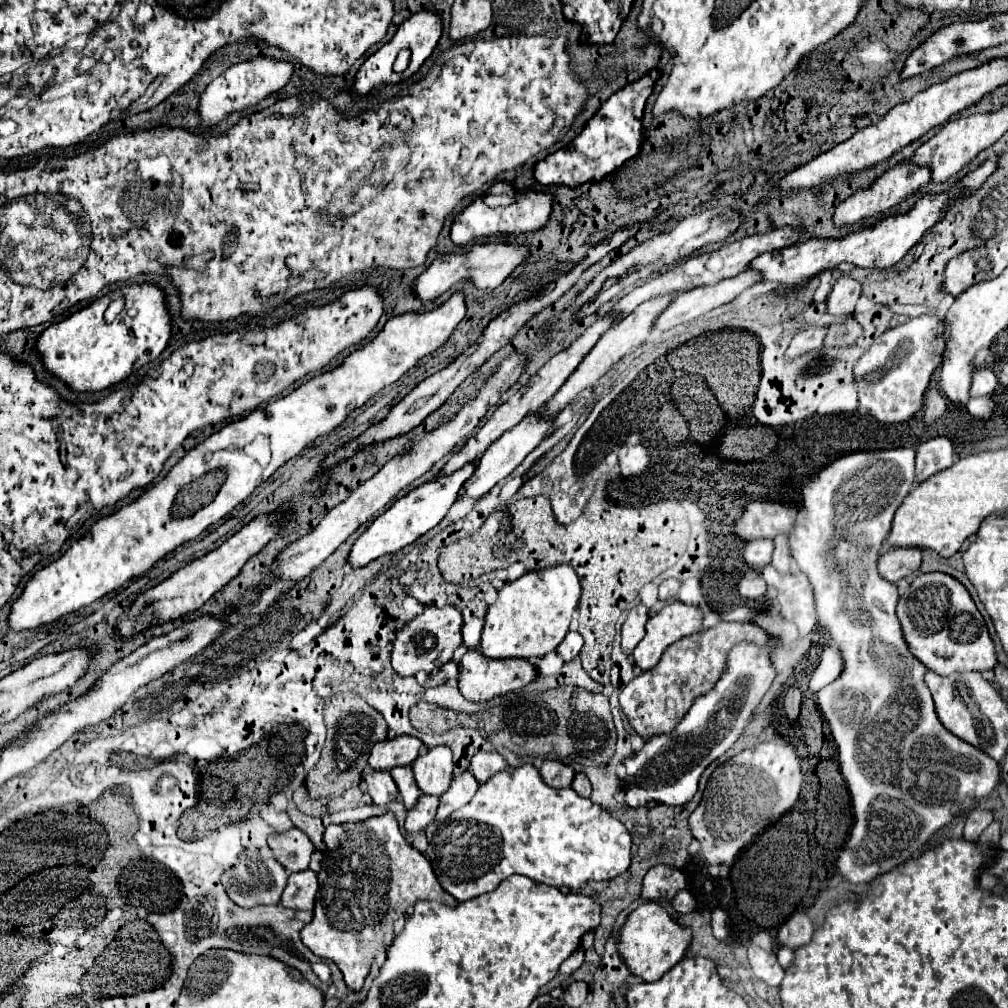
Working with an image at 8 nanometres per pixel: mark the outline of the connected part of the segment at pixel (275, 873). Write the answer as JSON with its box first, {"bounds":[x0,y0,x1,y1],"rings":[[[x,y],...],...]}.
{"bounds":[221,850,287,908],"rings":[[[247,850],[241,854],[239,862],[221,876],[221,882],[235,904],[253,908],[259,904],[279,904],[283,888],[287,884],[287,874],[275,858],[261,858],[257,850]]]}

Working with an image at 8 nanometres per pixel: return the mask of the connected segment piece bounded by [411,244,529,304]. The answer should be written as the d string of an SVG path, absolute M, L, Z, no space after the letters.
M477 244L463 254L441 254L431 262L431 266L423 274L415 278L411 292L423 304L429 304L435 302L443 292L465 280L473 282L473 286L479 290L495 290L525 260L527 254L529 254L527 248L513 244Z

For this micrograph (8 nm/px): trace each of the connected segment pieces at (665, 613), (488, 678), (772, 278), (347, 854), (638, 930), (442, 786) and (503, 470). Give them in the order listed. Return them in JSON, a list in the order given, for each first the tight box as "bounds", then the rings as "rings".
[{"bounds":[633,602,703,670],"rings":[[[671,602],[661,612],[649,618],[645,638],[635,646],[633,658],[641,670],[653,668],[663,650],[683,636],[691,636],[703,630],[701,606],[689,606],[685,602]]]},{"bounds":[459,650,539,702],"rings":[[[471,650],[461,660],[461,674],[459,674],[459,690],[471,702],[489,702],[495,696],[503,696],[515,690],[525,688],[527,684],[539,678],[537,668],[529,660],[491,660],[485,658],[481,652]]]},{"bounds":[749,162,997,294],"rings":[[[985,162],[977,170],[969,172],[951,192],[923,196],[921,200],[917,200],[917,204],[907,214],[889,216],[889,218],[881,220],[877,226],[853,232],[841,240],[805,240],[805,242],[787,246],[783,250],[765,252],[749,264],[749,270],[757,270],[761,274],[761,282],[777,282],[779,286],[773,290],[773,294],[777,294],[777,292],[799,292],[823,270],[837,268],[839,264],[845,264],[845,262],[863,266],[863,268],[879,268],[879,270],[889,268],[889,266],[897,264],[909,252],[909,248],[919,242],[919,238],[923,236],[923,232],[927,228],[931,228],[937,220],[941,220],[951,196],[961,196],[967,190],[979,188],[979,184],[983,184],[987,180],[987,176],[991,176],[995,172],[995,168],[997,168],[997,162]]]},{"bounds":[301,812,457,992],"rings":[[[391,812],[383,816],[369,818],[365,822],[349,822],[349,824],[331,824],[323,836],[327,848],[323,850],[323,868],[319,872],[319,892],[315,902],[315,916],[309,924],[305,924],[301,932],[301,940],[307,948],[313,950],[319,958],[333,960],[343,972],[345,984],[359,992],[365,984],[365,978],[371,970],[375,954],[381,946],[389,946],[393,940],[393,922],[401,914],[409,916],[413,912],[415,902],[419,900],[439,900],[449,906],[457,906],[457,900],[445,892],[433,874],[429,860],[405,842],[397,820]]]},{"bounds":[619,902,693,982],"rings":[[[645,902],[631,912],[619,934],[619,952],[633,974],[639,974],[645,982],[655,982],[667,974],[679,960],[685,958],[693,932],[689,926],[675,922],[669,912],[657,902]]]},{"bounds":[413,746,453,796],"rings":[[[445,746],[427,750],[427,754],[419,756],[413,762],[413,774],[415,774],[417,786],[421,788],[423,794],[441,796],[443,792],[447,792],[447,788],[453,780],[451,750]]]},{"bounds":[459,412,553,500],"rings":[[[535,412],[535,414],[527,416],[527,418],[525,418],[521,424],[517,424],[515,428],[511,428],[509,432],[505,432],[505,434],[503,434],[497,442],[493,442],[493,444],[487,448],[487,452],[479,458],[479,464],[477,464],[473,476],[463,484],[463,488],[461,488],[461,492],[459,492],[459,498],[473,498],[473,500],[483,498],[497,482],[501,482],[503,478],[507,478],[507,476],[523,462],[523,458],[525,458],[531,450],[535,450],[535,448],[541,444],[543,436],[545,436],[545,432],[551,428],[551,424],[553,424],[553,420],[541,420],[541,414]]]}]

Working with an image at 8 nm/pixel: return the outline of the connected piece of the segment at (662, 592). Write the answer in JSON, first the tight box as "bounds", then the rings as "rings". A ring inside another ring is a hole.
{"bounds":[659,578,681,600],"rings":[[[675,578],[663,580],[663,582],[659,584],[659,598],[661,598],[661,600],[673,600],[673,598],[677,596],[677,592],[679,592],[679,586],[681,586],[681,582],[675,580]]]}

